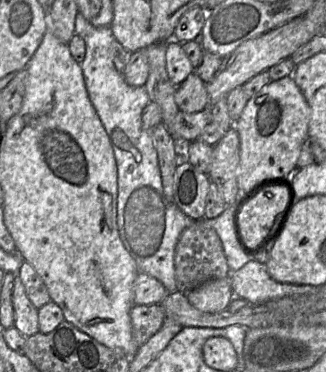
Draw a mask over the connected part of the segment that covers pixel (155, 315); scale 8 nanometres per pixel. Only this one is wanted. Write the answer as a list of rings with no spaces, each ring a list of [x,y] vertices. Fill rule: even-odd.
[[[161,304],[134,305],[130,318],[134,342],[140,347],[160,330],[166,314]]]

